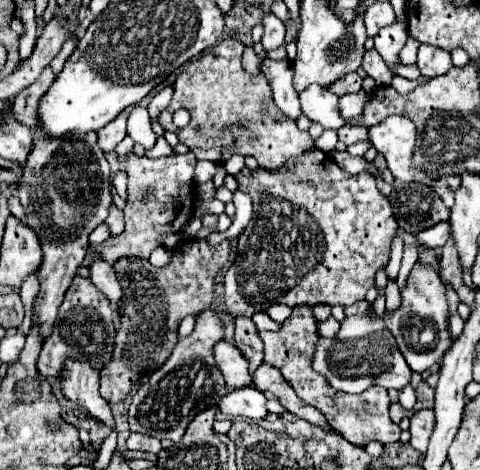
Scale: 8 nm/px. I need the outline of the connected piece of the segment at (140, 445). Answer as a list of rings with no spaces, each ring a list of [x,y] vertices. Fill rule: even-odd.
[[[130,434],[126,448],[128,450],[140,450],[140,452],[152,452],[152,454],[158,454],[162,450],[160,440],[152,438],[152,436],[144,436],[144,434]]]

